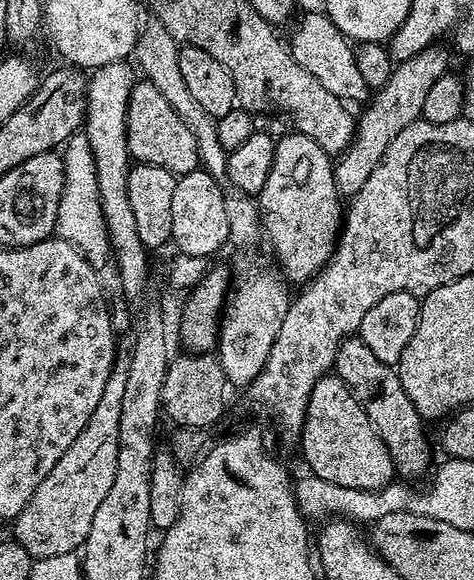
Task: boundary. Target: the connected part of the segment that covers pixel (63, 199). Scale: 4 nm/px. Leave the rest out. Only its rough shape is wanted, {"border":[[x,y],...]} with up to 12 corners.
{"border":[[73,134],[54,225],[92,268],[112,258],[96,160]]}

